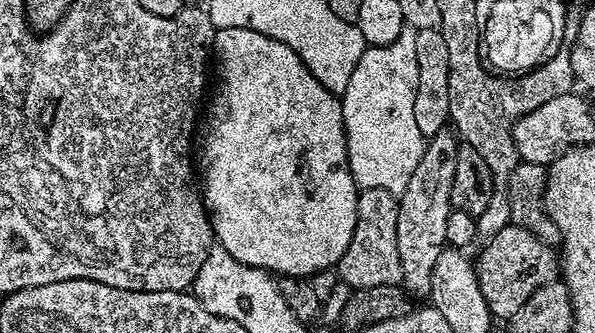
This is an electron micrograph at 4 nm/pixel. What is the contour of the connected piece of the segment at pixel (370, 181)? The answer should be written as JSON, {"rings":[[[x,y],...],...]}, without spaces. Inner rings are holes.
{"rings":[[[407,26],[390,46],[365,47],[359,53],[350,86],[342,94],[344,133],[348,143],[348,169],[360,188],[402,193],[410,174],[422,162],[426,137],[414,118],[418,86],[418,31]]]}

